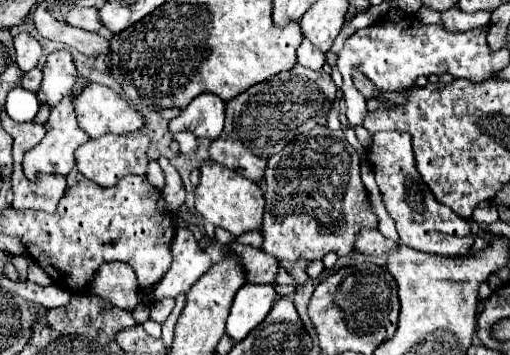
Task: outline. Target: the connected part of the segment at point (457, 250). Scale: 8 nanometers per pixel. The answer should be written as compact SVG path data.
M385 131L373 135L373 145L369 149L369 163L375 173L375 181L383 193L389 215L397 225L401 241L417 251L443 255L443 257L465 257L471 253L473 235L471 225L461 219L449 207L437 203L429 187L421 181L421 175L415 169L411 135L399 131Z

